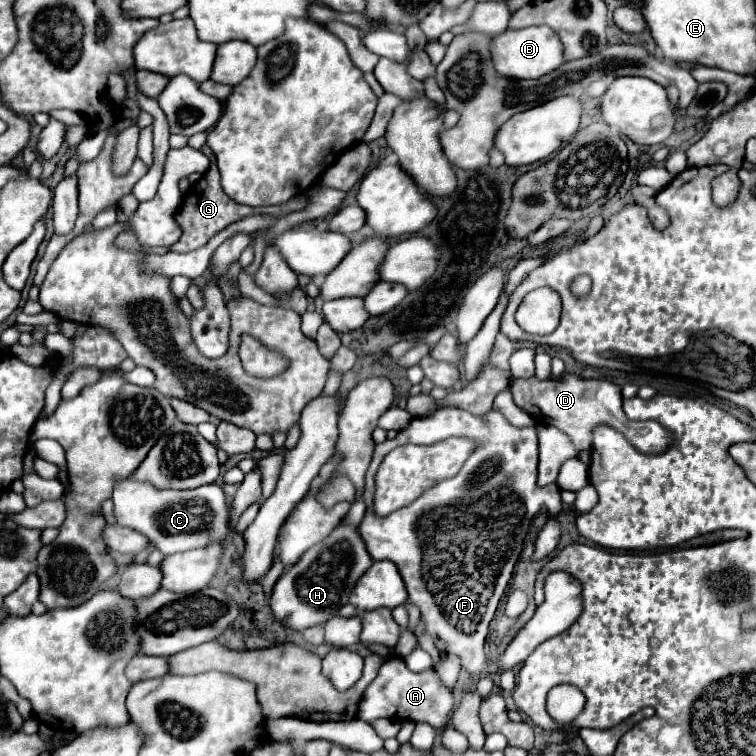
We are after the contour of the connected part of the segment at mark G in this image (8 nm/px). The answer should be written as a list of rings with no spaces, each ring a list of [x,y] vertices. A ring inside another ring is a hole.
[[[204,145],[204,147],[202,147],[202,153],[212,161],[212,165],[210,165],[210,169],[202,175],[202,179],[196,183],[196,189],[194,189],[192,193],[186,191],[186,195],[184,195],[184,203],[182,203],[182,207],[180,207],[178,215],[176,215],[176,221],[180,223],[180,227],[182,227],[182,231],[184,231],[182,237],[180,237],[180,241],[178,241],[176,245],[172,245],[172,251],[176,251],[176,253],[188,253],[188,251],[194,251],[194,249],[206,245],[208,239],[210,239],[212,235],[216,235],[220,229],[224,229],[226,225],[230,225],[230,223],[234,223],[234,221],[240,221],[240,219],[244,219],[244,217],[248,217],[248,215],[268,213],[268,215],[280,217],[280,215],[288,215],[288,213],[292,213],[292,211],[302,211],[302,209],[308,205],[308,197],[306,197],[306,195],[296,195],[296,197],[292,197],[288,203],[274,205],[274,207],[246,207],[246,205],[238,205],[236,201],[232,201],[232,199],[222,191],[220,173],[218,173],[218,169],[216,169],[216,159],[214,159],[212,149],[210,149],[208,145]]]

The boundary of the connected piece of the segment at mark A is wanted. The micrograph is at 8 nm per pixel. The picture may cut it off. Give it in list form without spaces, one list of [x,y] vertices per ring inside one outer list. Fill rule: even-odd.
[[[398,657],[388,659],[382,667],[378,677],[368,685],[364,691],[364,701],[360,701],[360,719],[414,719],[414,721],[428,721],[430,725],[442,729],[448,725],[450,715],[454,709],[452,691],[448,691],[434,671],[414,673],[406,667],[406,663]]]

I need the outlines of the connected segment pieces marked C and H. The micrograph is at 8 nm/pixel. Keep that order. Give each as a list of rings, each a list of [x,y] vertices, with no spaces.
[[[132,477],[124,479],[114,489],[114,517],[116,523],[128,529],[136,529],[146,535],[164,555],[190,551],[204,547],[210,541],[224,543],[228,539],[228,503],[224,491],[218,485],[204,485],[200,489],[170,491],[156,489],[154,485],[138,483]]]
[[[340,521],[322,543],[310,547],[290,569],[280,575],[270,595],[272,613],[292,629],[322,625],[348,603],[348,589],[354,589],[356,581],[370,565],[372,557],[366,551],[358,527]]]

